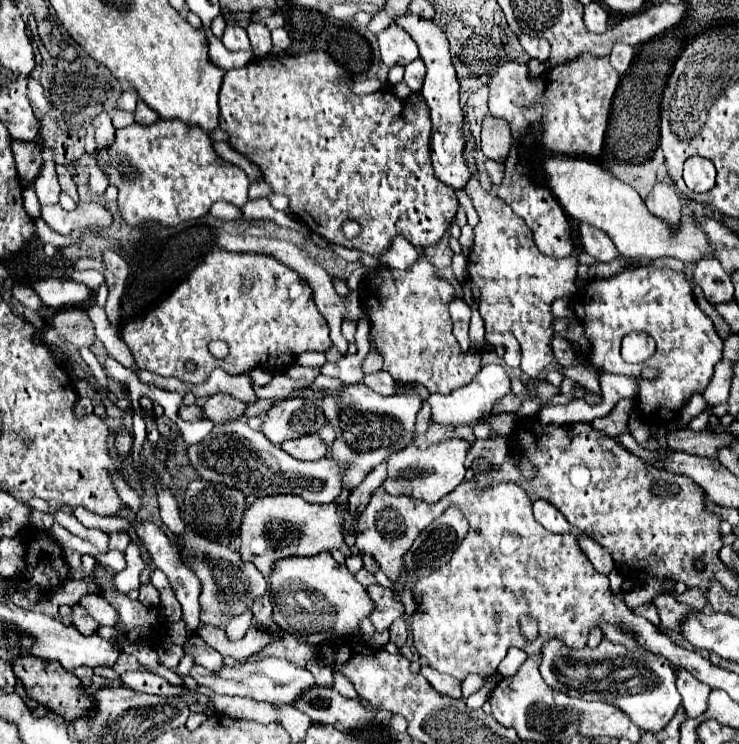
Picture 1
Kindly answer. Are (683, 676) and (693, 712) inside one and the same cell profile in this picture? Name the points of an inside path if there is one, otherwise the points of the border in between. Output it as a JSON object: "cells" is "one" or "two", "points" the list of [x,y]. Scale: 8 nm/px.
{"cells":"one","points":[[692,681]]}

